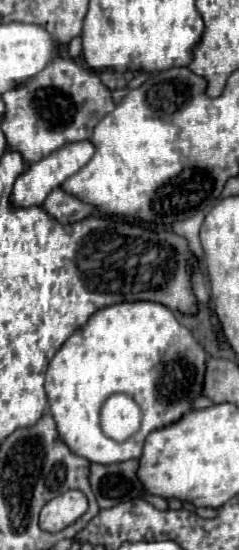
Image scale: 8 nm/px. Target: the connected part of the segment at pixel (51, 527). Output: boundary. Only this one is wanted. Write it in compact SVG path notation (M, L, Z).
M69 490L51 502L47 502L41 510L41 528L49 532L59 532L73 524L87 510L87 498L81 490Z

